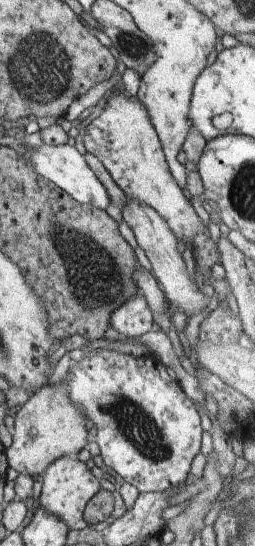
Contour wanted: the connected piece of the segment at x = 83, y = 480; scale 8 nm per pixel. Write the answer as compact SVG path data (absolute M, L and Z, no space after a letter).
M66 456L56 459L46 468L46 475L42 481L42 489L39 494L39 505L44 507L46 513L56 515L60 521L64 521L70 530L94 528L94 525L84 521L84 510L88 501L100 491L103 486L98 483L98 479L90 473L87 465L77 457Z

